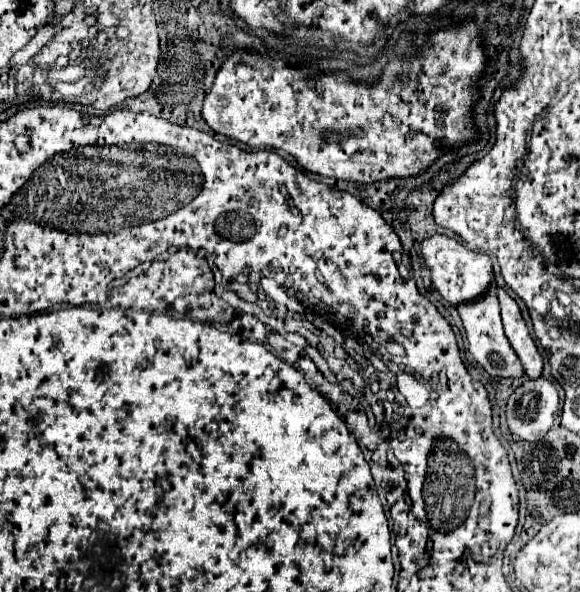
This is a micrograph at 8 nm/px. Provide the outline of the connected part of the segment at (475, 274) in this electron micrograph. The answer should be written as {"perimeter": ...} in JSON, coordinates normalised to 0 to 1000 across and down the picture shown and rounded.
{"perimeter":[[[743,397],[743,400],[733,400],[726,407],[726,427],[729,427],[733,448],[743,458],[747,485],[778,515],[791,515],[798,508],[819,505],[822,498],[829,498],[829,492],[836,488],[836,481],[843,481],[850,475],[850,451],[847,451],[843,431],[822,427],[822,424],[809,424],[795,410],[788,410],[784,404],[771,400],[771,397]]]}

